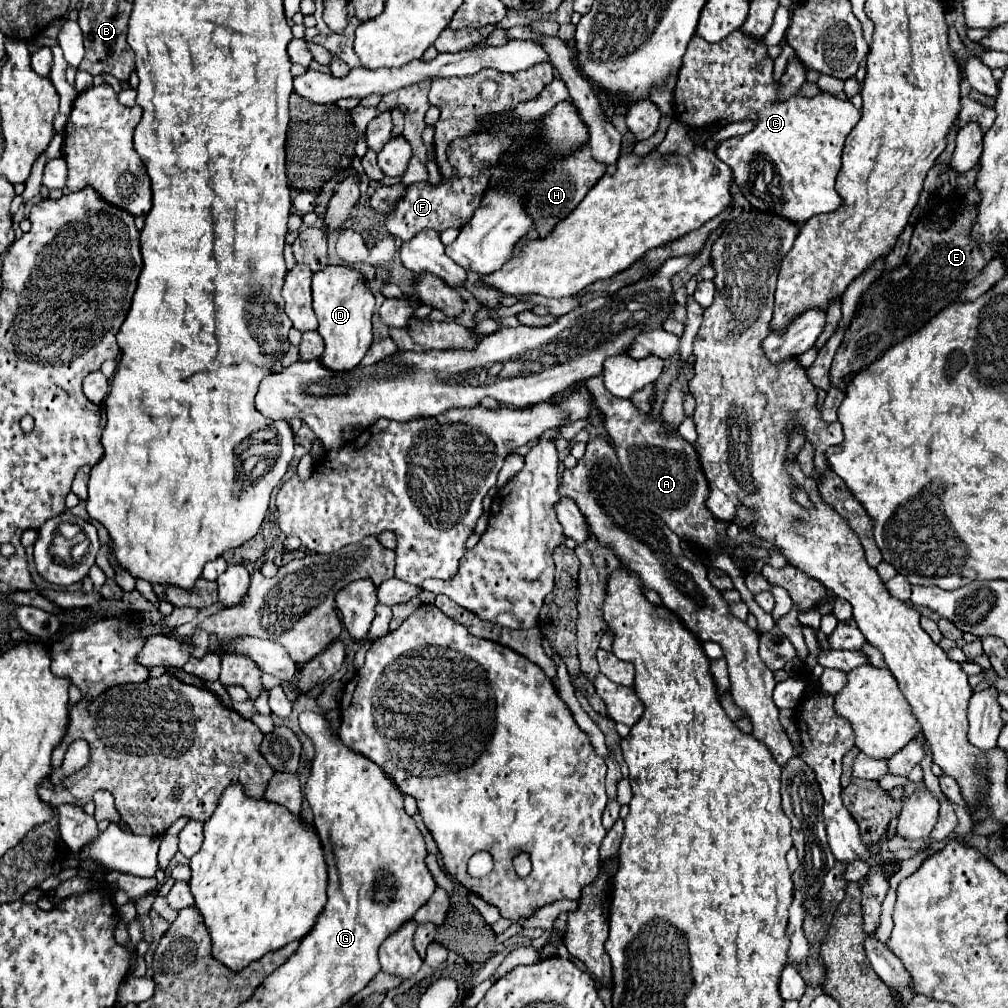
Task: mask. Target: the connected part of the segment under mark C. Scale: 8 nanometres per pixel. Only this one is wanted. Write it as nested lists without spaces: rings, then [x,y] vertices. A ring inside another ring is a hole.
[[[743,29],[729,33],[719,43],[709,43],[695,35],[693,41],[689,41],[683,67],[677,77],[673,93],[673,117],[691,129],[707,129],[719,121],[755,121],[753,131],[721,141],[715,153],[733,169],[735,185],[753,207],[769,209],[801,225],[813,215],[835,211],[841,205],[841,199],[835,193],[835,177],[841,169],[843,143],[859,123],[861,113],[849,99],[839,99],[829,91],[819,91],[815,97],[803,97],[801,93],[795,93],[789,99],[779,101],[779,89],[781,83],[773,77],[773,61],[769,59],[765,39],[749,37]]]

